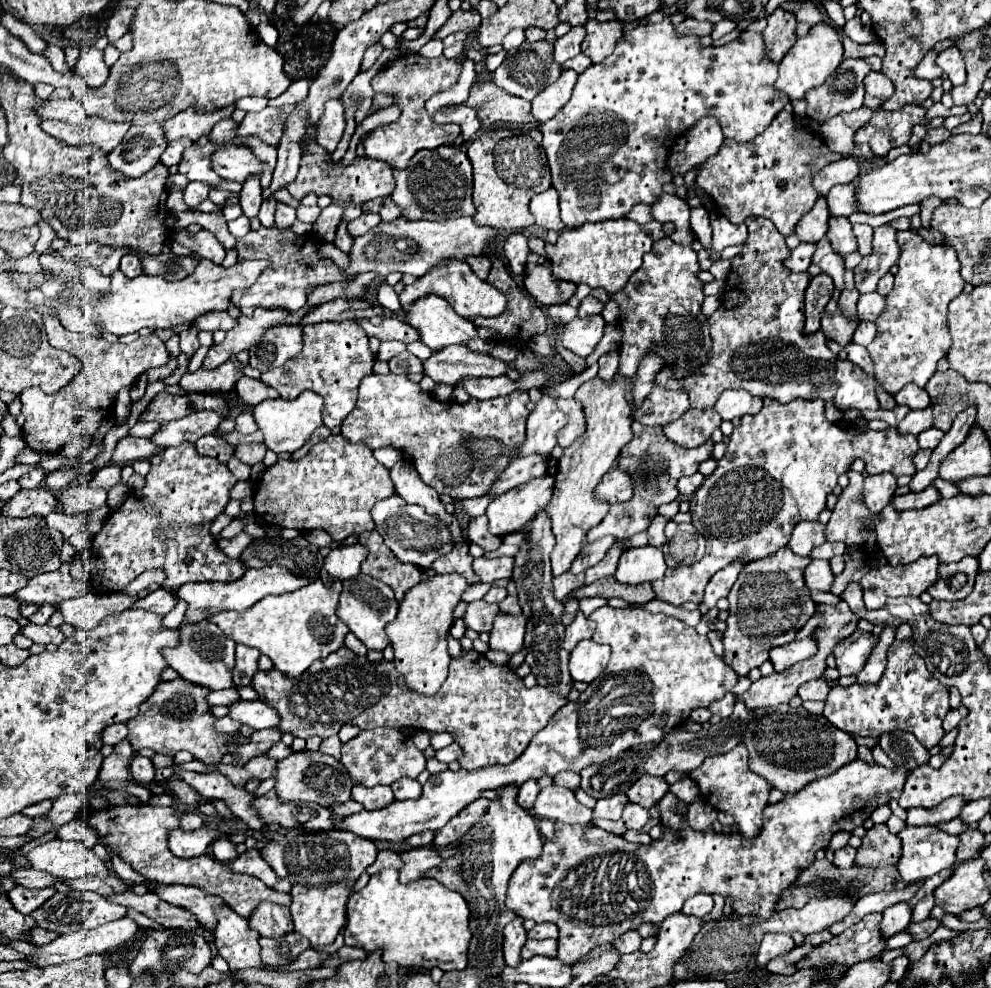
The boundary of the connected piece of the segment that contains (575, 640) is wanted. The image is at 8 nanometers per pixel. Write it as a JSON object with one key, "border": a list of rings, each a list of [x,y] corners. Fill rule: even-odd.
{"border":[[[577,612],[575,620],[573,620],[573,622],[567,626],[567,630],[565,630],[565,642],[563,642],[563,648],[565,648],[567,652],[571,652],[581,640],[591,638],[591,636],[593,636],[591,622],[589,622],[581,612]]]}

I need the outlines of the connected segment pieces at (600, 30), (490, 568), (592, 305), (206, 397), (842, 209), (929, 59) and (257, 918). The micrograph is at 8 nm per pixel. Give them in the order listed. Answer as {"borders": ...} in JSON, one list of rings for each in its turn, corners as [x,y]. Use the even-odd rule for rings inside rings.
{"borders":[[[[591,18],[585,24],[585,30],[587,30],[587,36],[581,44],[581,50],[593,62],[599,62],[613,52],[617,40],[623,36],[623,22],[619,22],[619,20],[597,22],[595,18]]],[[[477,558],[473,560],[473,570],[481,582],[495,582],[499,578],[511,578],[513,558]]],[[[587,296],[581,304],[579,304],[579,316],[591,316],[591,314],[601,314],[603,312],[603,302],[593,298],[593,296]]],[[[159,392],[147,410],[141,414],[141,420],[157,420],[157,422],[169,422],[185,418],[187,414],[195,410],[217,410],[227,416],[229,406],[225,400],[215,398],[211,394],[187,394],[187,396],[175,396],[169,392]]],[[[851,182],[847,186],[831,188],[831,192],[827,194],[827,204],[829,204],[829,212],[833,216],[849,216],[851,212],[855,212],[855,204],[851,204],[853,190],[855,190],[855,182]]],[[[929,50],[929,52],[925,54],[925,58],[919,62],[919,66],[915,68],[915,76],[933,80],[933,78],[937,78],[935,74],[943,74],[943,70],[937,66],[935,60],[937,60],[937,52],[935,52],[935,50]]],[[[259,904],[255,916],[251,916],[249,926],[257,930],[263,938],[279,938],[293,932],[289,908],[277,904]]]]}

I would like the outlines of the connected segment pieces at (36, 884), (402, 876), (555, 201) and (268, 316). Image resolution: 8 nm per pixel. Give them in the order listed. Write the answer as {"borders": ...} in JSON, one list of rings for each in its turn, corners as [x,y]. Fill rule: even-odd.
{"borders":[[[[13,868],[11,878],[25,888],[45,888],[45,886],[53,886],[53,882],[57,880],[55,876],[47,872],[39,872],[35,868]]],[[[423,846],[423,848],[413,848],[409,852],[401,854],[405,866],[399,870],[399,880],[403,884],[421,880],[429,868],[435,868],[443,862],[443,856],[435,846]]],[[[549,188],[541,194],[535,194],[529,202],[529,210],[535,216],[535,224],[541,228],[563,230],[563,222],[559,218],[559,198],[555,188]]],[[[263,308],[255,310],[253,316],[241,316],[237,320],[237,326],[227,332],[225,340],[209,348],[203,368],[219,368],[227,360],[235,358],[237,352],[249,350],[253,344],[257,344],[267,328],[297,324],[299,316],[303,316],[303,312],[263,312]]]]}

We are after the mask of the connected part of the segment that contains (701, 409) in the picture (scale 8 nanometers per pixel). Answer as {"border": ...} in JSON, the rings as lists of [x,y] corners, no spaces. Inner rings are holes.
{"border":[[[749,216],[745,224],[749,228],[749,236],[743,244],[743,250],[731,260],[733,264],[727,276],[727,286],[721,294],[723,302],[719,310],[711,314],[711,360],[707,360],[703,372],[699,372],[699,376],[691,376],[691,384],[687,384],[687,392],[691,392],[691,412],[687,412],[683,420],[675,420],[675,424],[663,426],[665,436],[683,448],[697,448],[705,444],[711,438],[713,430],[720,427],[722,419],[715,412],[714,406],[717,396],[729,388],[747,390],[757,398],[775,398],[781,404],[787,404],[795,398],[821,398],[823,402],[833,402],[835,408],[839,408],[841,412],[849,408],[879,408],[875,396],[875,380],[869,374],[865,374],[857,364],[837,358],[827,348],[823,332],[803,332],[803,292],[811,276],[807,272],[795,274],[787,266],[783,266],[783,260],[789,256],[789,248],[785,244],[785,238],[777,232],[775,224],[761,216]]]}

